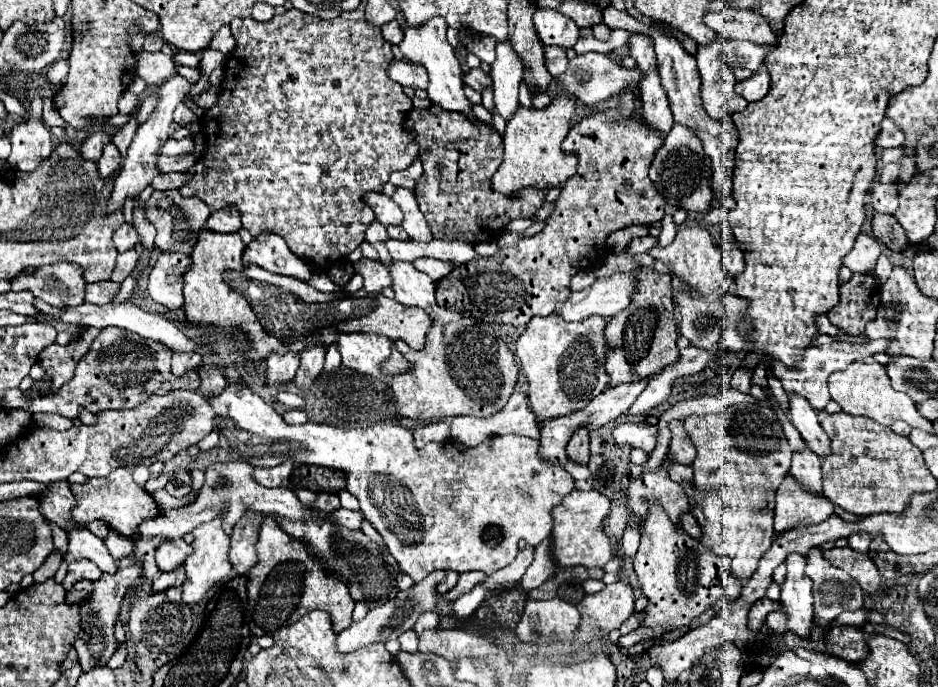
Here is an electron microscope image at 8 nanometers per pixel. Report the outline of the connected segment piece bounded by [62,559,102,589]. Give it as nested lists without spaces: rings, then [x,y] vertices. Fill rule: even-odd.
[[[80,559],[80,561],[74,561],[70,563],[68,567],[68,575],[64,579],[64,589],[70,589],[70,585],[74,585],[74,581],[78,579],[98,579],[102,575],[102,571],[98,569],[98,565],[94,565],[94,561],[88,561],[88,559]]]

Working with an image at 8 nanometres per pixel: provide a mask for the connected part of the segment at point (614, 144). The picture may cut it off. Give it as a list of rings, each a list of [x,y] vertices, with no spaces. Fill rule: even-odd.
[[[630,87],[622,89],[618,93],[618,107],[596,109],[580,123],[576,123],[562,141],[562,149],[566,153],[578,155],[578,171],[570,181],[564,183],[562,193],[556,199],[556,211],[546,221],[546,227],[534,237],[526,237],[510,249],[500,249],[492,257],[480,257],[476,261],[454,267],[444,279],[436,281],[438,305],[456,307],[458,311],[466,311],[472,317],[482,317],[488,323],[506,323],[516,327],[524,327],[534,315],[554,313],[558,303],[564,303],[570,297],[570,277],[596,265],[596,257],[600,255],[604,241],[612,231],[634,223],[650,225],[652,221],[660,221],[664,217],[666,201],[658,195],[654,183],[648,177],[648,167],[662,143],[664,137],[642,117],[640,97]]]

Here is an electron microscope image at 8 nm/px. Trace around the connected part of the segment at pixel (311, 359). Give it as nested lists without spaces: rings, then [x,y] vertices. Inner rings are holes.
[[[310,345],[310,347],[302,349],[302,353],[300,353],[300,367],[298,367],[296,377],[294,377],[294,381],[300,387],[304,387],[304,389],[312,387],[314,379],[322,371],[324,355],[326,355],[326,345]]]

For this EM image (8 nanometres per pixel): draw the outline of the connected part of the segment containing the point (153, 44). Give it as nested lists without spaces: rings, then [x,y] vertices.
[[[152,33],[152,35],[148,35],[146,41],[144,41],[144,51],[148,51],[148,53],[158,53],[158,51],[162,49],[162,45],[164,45],[164,41],[160,39],[160,35],[158,35],[158,33]]]

